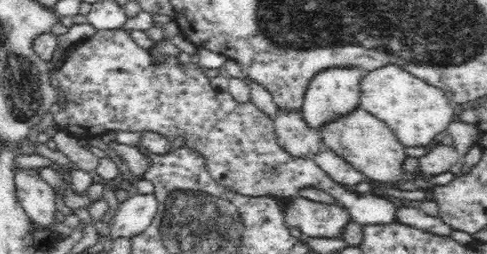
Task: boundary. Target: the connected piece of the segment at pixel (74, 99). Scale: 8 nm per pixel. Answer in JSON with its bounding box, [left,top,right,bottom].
[52,28,399,226]

